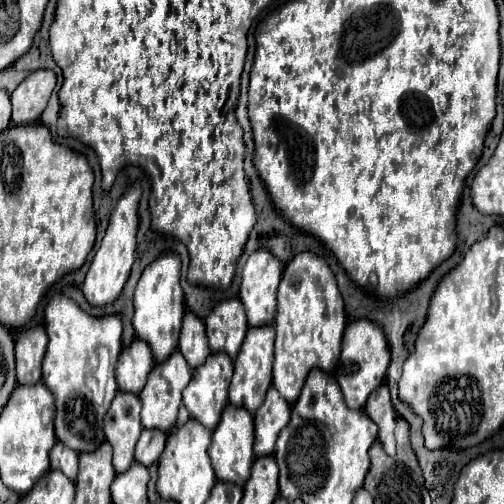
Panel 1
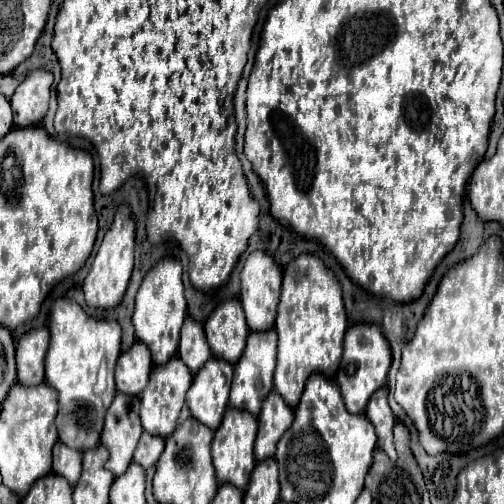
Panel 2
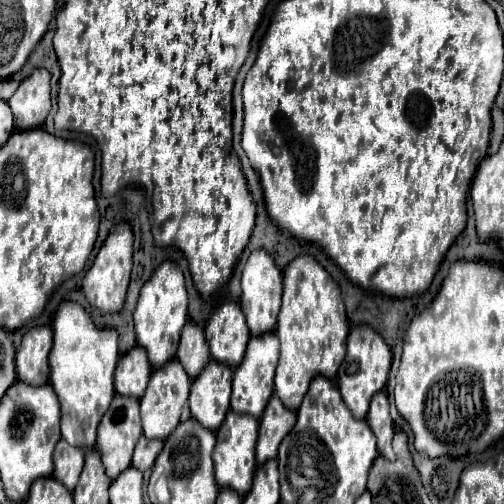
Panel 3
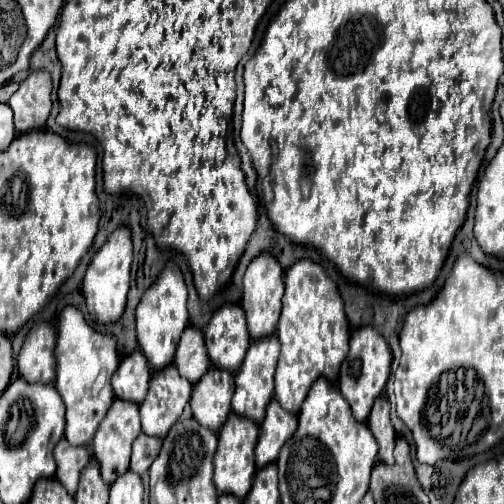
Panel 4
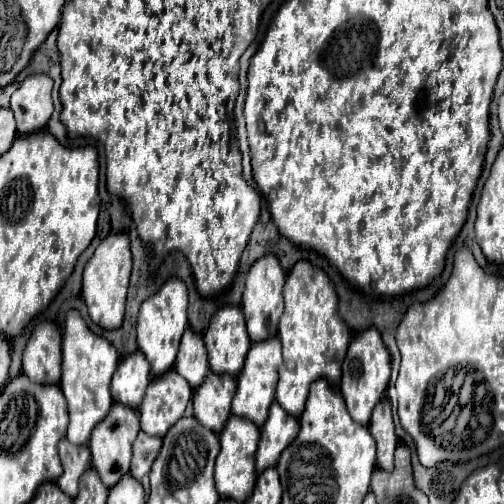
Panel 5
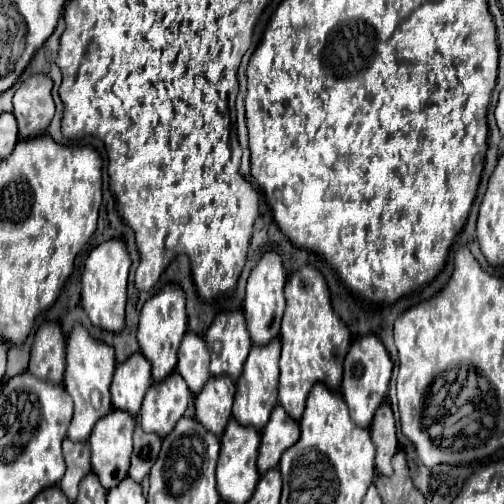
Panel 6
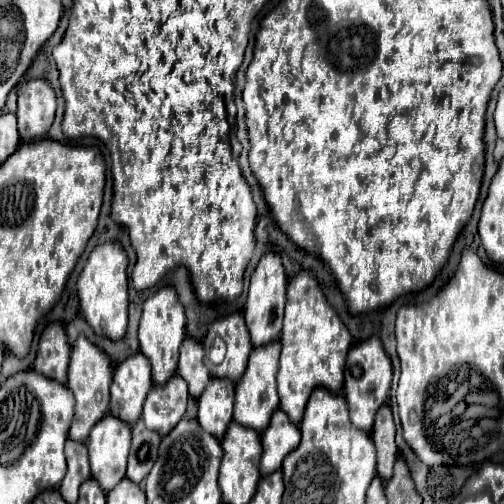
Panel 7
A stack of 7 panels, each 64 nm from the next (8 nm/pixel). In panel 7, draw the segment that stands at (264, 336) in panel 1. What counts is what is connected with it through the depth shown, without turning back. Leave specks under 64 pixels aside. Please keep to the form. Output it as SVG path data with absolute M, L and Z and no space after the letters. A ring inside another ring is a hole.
M270 342L266 346L254 348L248 360L248 372L236 384L236 400L234 400L234 420L248 428L262 432L268 426L272 412L278 408L278 390L276 390L276 372L280 358L280 342Z

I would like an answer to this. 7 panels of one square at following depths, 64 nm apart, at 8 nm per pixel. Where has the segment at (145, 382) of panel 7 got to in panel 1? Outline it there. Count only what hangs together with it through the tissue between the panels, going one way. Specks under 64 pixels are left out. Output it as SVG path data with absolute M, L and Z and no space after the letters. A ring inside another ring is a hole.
M134 338L134 342L122 350L116 366L116 382L124 392L138 394L148 378L148 372L154 366L154 356L144 340Z

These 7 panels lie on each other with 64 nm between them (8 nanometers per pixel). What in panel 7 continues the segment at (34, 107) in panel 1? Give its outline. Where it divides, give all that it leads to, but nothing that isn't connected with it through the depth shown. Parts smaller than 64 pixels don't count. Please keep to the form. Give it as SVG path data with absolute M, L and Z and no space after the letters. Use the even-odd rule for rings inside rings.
M34 78L18 88L18 132L22 142L34 142L48 136L54 120L56 96L48 80Z

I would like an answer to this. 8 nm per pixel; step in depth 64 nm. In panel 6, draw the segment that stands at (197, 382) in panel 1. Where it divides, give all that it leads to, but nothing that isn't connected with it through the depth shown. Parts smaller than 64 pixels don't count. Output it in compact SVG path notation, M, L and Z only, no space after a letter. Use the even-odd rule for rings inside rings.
M212 376L208 380L208 384L204 384L202 392L196 394L196 420L216 436L222 436L222 432L224 432L230 416L232 416L234 392L236 392L236 386L230 380L230 376Z

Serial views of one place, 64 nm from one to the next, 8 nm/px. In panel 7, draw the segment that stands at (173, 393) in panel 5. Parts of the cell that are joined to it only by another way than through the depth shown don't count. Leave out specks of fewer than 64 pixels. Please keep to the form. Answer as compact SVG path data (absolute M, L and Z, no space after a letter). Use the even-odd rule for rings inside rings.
M176 374L162 386L154 386L144 402L142 420L148 430L166 436L184 416L188 402L188 384Z

